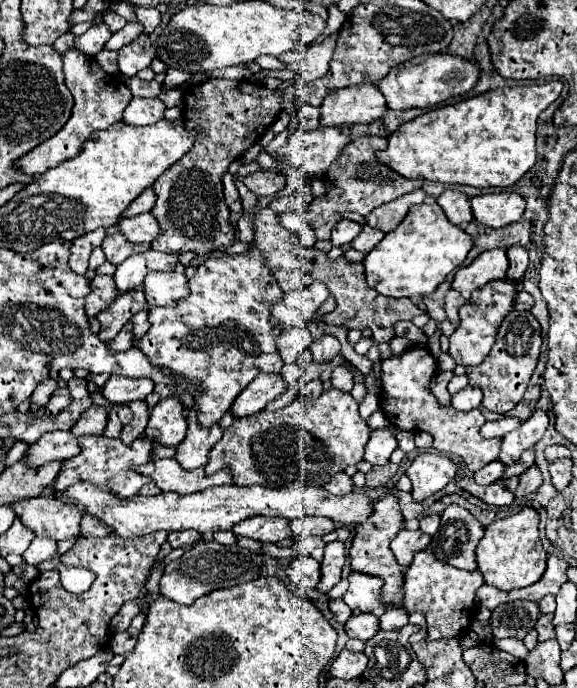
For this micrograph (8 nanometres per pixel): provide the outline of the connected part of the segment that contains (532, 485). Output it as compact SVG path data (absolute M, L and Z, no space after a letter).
M538 466L528 468L524 474L520 474L520 484L516 488L516 496L524 496L530 494L534 490L538 490L538 486L542 484L542 474L538 470Z

